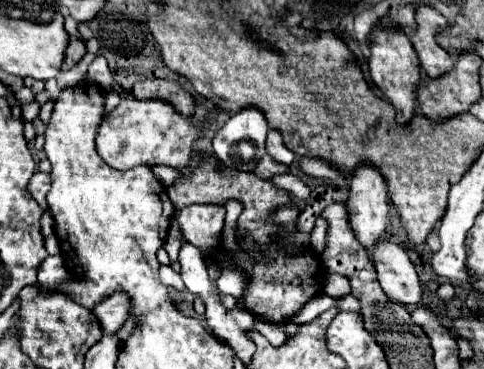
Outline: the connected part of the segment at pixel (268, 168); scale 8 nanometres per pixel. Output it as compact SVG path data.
M266 154L266 158L262 158L256 166L256 174L262 178L272 178L278 174L290 174L290 166L276 162L270 154Z

